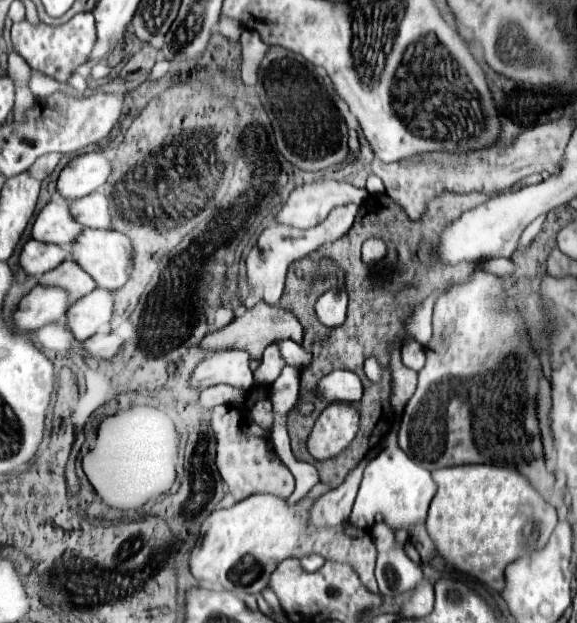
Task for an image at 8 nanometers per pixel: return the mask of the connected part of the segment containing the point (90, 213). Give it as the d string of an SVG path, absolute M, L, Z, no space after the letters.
M91 193L87 197L69 201L69 211L77 223L93 229L109 229L111 227L111 209L109 199L103 193Z

